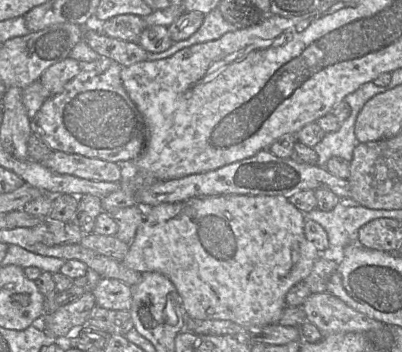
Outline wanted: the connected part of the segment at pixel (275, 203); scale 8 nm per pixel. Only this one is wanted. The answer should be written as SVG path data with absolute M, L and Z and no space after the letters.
M217 195L193 197L175 203L161 203L145 209L145 216L139 225L129 252L122 261L128 268L139 273L159 272L165 275L176 287L182 298L183 306L190 320L224 320L241 326L267 326L277 324L283 310L287 307L287 292L297 283L302 282L312 271L319 251L308 241L304 234L304 214L293 206L284 196Z

